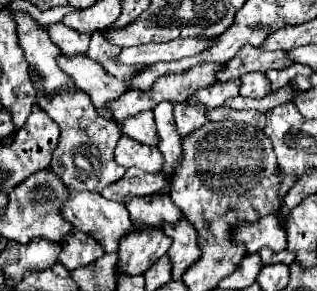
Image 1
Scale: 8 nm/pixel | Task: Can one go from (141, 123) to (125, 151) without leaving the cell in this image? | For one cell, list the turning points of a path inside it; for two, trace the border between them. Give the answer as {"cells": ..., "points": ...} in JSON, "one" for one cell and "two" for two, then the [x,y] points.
{"cells":"two","points":[[122,134],[128,135],[129,137],[132,137],[134,140],[140,141],[145,145],[158,146]]}

